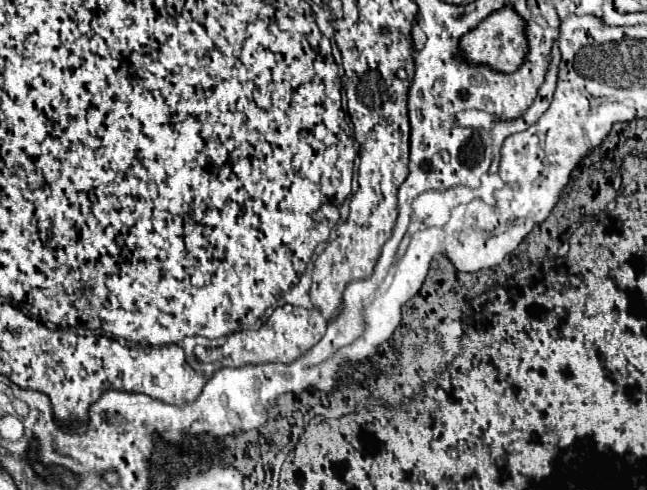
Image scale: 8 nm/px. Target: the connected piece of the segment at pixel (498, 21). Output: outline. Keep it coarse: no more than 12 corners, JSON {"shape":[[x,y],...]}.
{"shape":[[505,5],[459,49],[471,65],[515,73],[529,53],[527,23]]}

